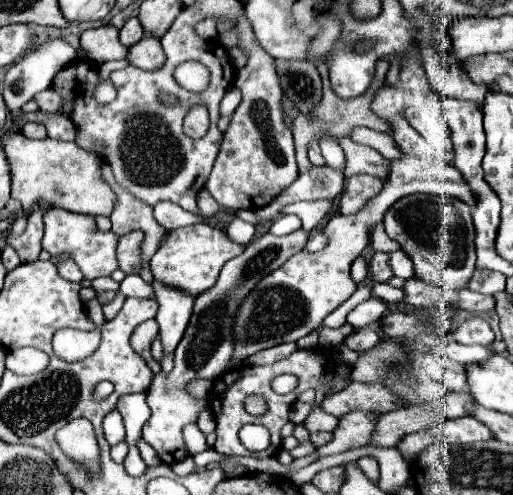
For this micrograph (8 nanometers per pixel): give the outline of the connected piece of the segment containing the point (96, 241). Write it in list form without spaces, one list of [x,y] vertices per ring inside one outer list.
[[[50,208],[44,214],[42,248],[48,250],[50,256],[58,256],[58,254],[64,254],[64,252],[70,254],[70,258],[78,264],[84,278],[88,278],[88,280],[94,280],[94,278],[100,278],[100,276],[110,276],[118,268],[116,246],[118,246],[118,236],[112,230],[110,232],[98,230],[94,216],[74,214],[74,212],[62,210],[62,208]]]

